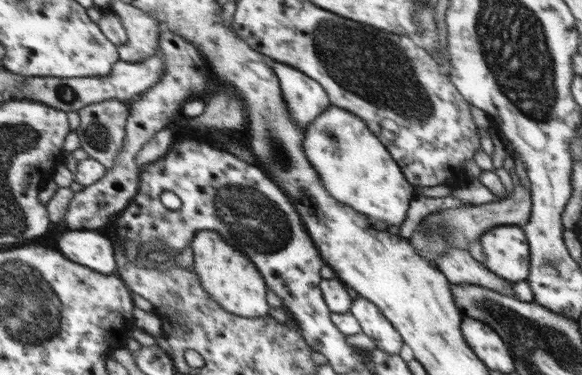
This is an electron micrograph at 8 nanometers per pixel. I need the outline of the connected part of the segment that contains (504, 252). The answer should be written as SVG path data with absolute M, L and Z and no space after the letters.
M501 225L490 228L480 238L481 246L485 251L486 261L483 263L500 279L515 284L519 280L526 280L529 276L529 243L523 230L517 225Z

